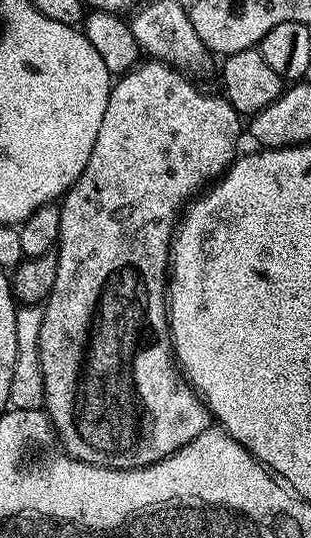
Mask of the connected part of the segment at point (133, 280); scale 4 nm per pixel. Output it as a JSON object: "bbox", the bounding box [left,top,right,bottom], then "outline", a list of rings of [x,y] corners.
{"bbox":[38,58,242,468],"outline":[[[151,58],[137,63],[136,67],[123,73],[113,83],[112,93],[106,102],[106,114],[102,114],[102,126],[98,129],[98,138],[94,138],[94,150],[90,150],[90,162],[86,162],[86,170],[72,183],[72,187],[64,193],[62,199],[59,201],[58,207],[60,209],[60,242],[55,249],[56,261],[58,262],[58,278],[54,278],[54,290],[48,295],[47,300],[44,301],[42,309],[44,317],[42,318],[41,333],[38,337],[38,352],[40,354],[42,366],[42,381],[45,386],[45,398],[43,404],[43,411],[47,412],[48,419],[51,420],[53,428],[56,429],[56,439],[61,448],[68,453],[69,456],[78,458],[87,464],[94,466],[106,466],[107,468],[144,468],[147,464],[158,462],[162,458],[166,458],[170,454],[174,454],[182,446],[186,446],[186,442],[190,442],[194,438],[198,438],[198,434],[202,434],[202,430],[210,427],[210,413],[204,406],[203,400],[193,392],[187,380],[180,374],[179,368],[176,366],[176,361],[172,355],[172,335],[168,333],[168,301],[166,299],[166,281],[168,279],[168,248],[172,245],[172,233],[176,231],[178,223],[178,214],[183,213],[186,205],[203,189],[205,186],[217,181],[225,172],[228,171],[232,161],[238,155],[236,149],[236,139],[239,138],[240,132],[242,136],[242,116],[241,113],[235,112],[230,106],[230,102],[224,99],[223,95],[216,94],[216,97],[203,96],[190,81],[189,77],[183,71],[177,70],[170,64],[165,64],[162,60],[154,60]]]}

